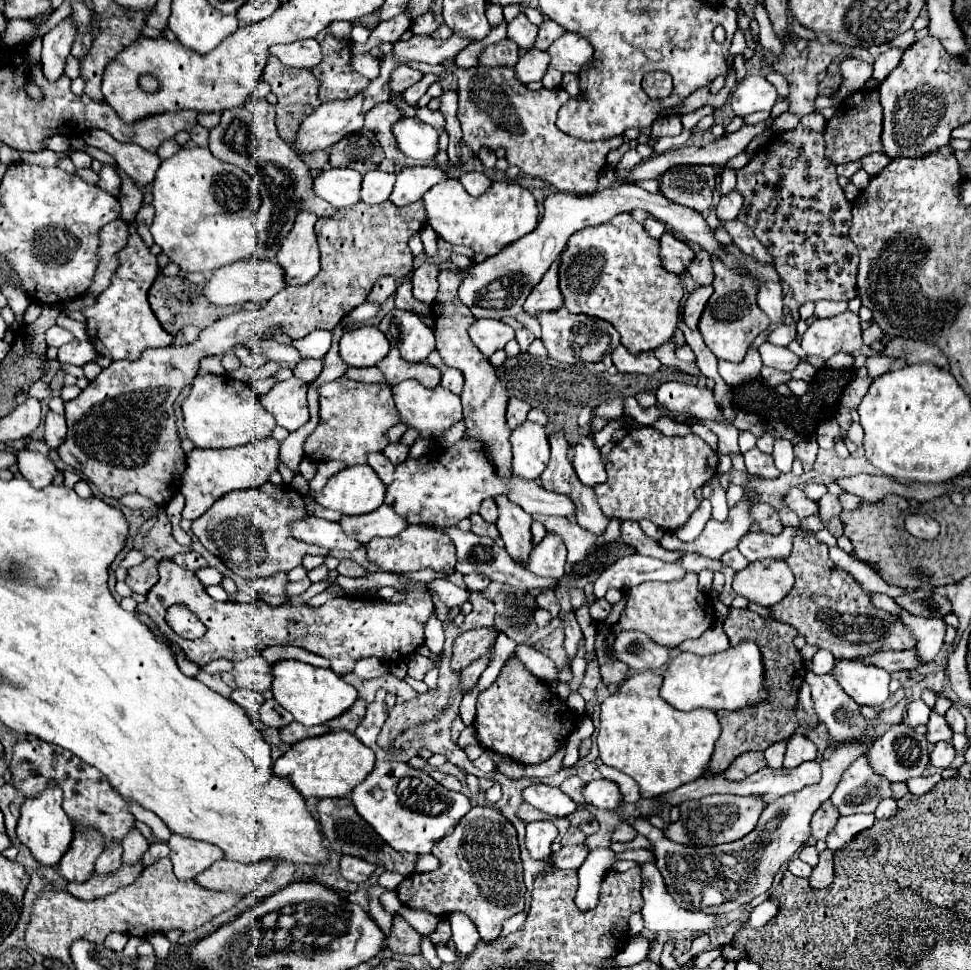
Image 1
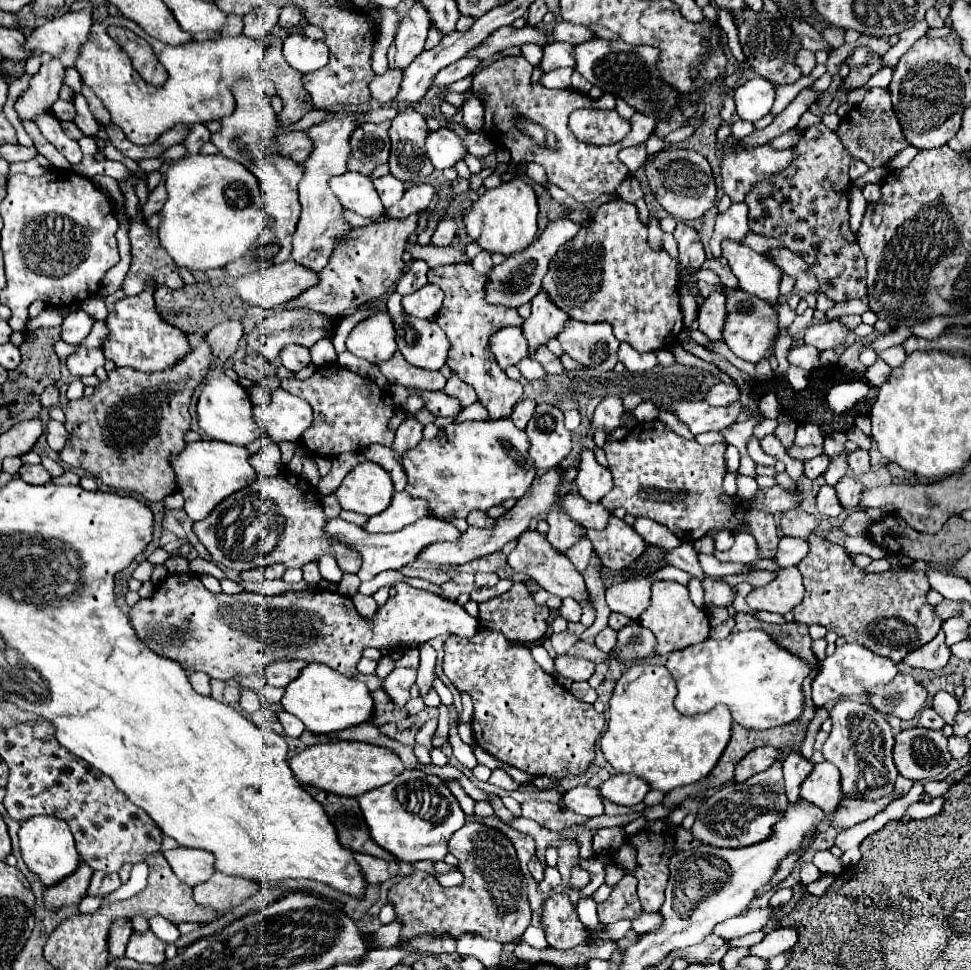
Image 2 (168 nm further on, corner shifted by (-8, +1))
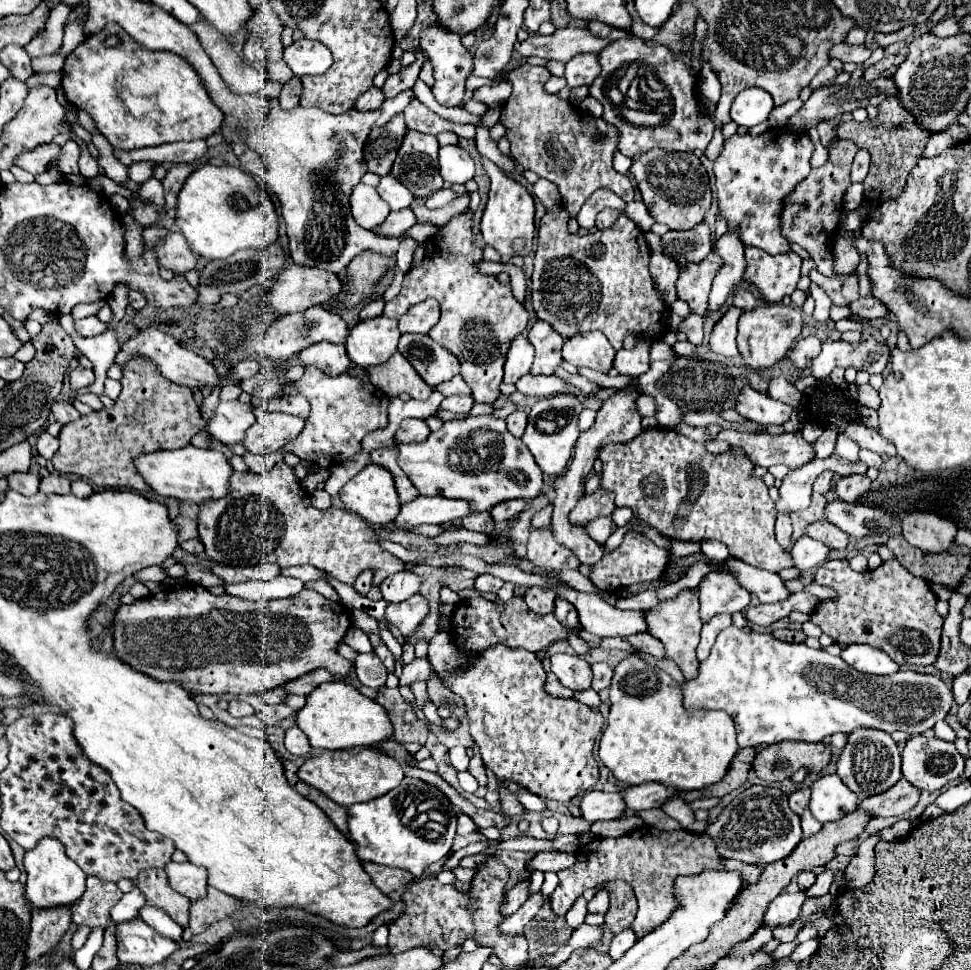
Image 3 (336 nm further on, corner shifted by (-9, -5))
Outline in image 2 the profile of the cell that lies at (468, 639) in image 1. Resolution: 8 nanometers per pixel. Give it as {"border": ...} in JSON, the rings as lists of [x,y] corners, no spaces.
{"border":[[[479,630],[473,638],[461,638],[461,636],[449,636],[447,642],[445,642],[445,660],[443,660],[443,672],[447,674],[447,678],[459,688],[459,692],[463,690],[471,690],[471,696],[473,696],[473,734],[475,734],[475,742],[487,750],[491,756],[495,756],[497,760],[509,764],[509,766],[515,766],[531,776],[575,776],[575,774],[581,774],[589,768],[589,764],[593,762],[595,758],[595,740],[599,738],[599,734],[603,732],[603,726],[605,726],[605,716],[603,714],[597,714],[595,708],[579,698],[575,698],[567,688],[563,688],[551,674],[543,672],[541,666],[533,660],[531,652],[527,646],[515,646],[511,644],[507,638],[503,638],[503,634],[499,632],[493,632],[493,630]]]}

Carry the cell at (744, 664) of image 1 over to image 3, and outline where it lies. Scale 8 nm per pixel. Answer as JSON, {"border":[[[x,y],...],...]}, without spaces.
{"border":[[[736,626],[722,630],[710,650],[710,656],[700,662],[700,674],[692,682],[684,682],[684,704],[706,706],[724,710],[736,726],[740,748],[758,748],[782,740],[822,742],[836,732],[850,734],[858,728],[876,728],[882,732],[902,730],[908,736],[924,734],[938,720],[944,720],[954,706],[952,690],[936,674],[918,674],[914,670],[900,670],[890,676],[872,676],[856,672],[840,656],[832,656],[826,650],[808,648],[804,642],[782,642],[772,634],[742,632]]]}

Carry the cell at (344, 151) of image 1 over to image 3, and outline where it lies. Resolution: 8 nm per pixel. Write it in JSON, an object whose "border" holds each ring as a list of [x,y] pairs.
{"border":[[[404,114],[394,116],[388,124],[374,128],[364,144],[364,160],[368,164],[368,170],[386,176],[394,164],[396,152],[404,140],[406,134],[406,122]]]}

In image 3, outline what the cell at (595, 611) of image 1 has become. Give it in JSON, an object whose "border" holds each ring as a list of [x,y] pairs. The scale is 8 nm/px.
{"border":[[[646,632],[646,634],[636,634],[636,636],[630,636],[630,638],[626,638],[626,640],[628,640],[628,642],[636,648],[636,650],[642,650],[642,652],[646,652],[646,654],[654,656],[656,660],[666,658],[662,642],[660,642],[660,640],[656,640],[654,636],[650,636],[648,632]]]}

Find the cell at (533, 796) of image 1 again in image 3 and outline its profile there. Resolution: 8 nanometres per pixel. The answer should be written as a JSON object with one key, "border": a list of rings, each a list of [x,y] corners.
{"border":[[[592,790],[582,798],[580,810],[582,810],[582,816],[588,822],[614,820],[614,818],[620,818],[626,812],[626,804],[624,804],[624,798],[622,798],[620,792],[608,794],[608,792]]]}

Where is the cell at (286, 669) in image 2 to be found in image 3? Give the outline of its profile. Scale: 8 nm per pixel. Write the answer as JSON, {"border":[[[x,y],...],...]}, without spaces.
{"border":[[[312,670],[304,676],[300,676],[300,680],[292,680],[292,684],[284,684],[284,688],[290,692],[290,694],[302,694],[302,696],[308,696],[316,686],[324,684],[324,682],[332,682],[334,676],[326,670]]]}

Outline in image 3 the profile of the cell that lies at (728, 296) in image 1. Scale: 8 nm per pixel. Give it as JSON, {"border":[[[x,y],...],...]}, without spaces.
{"border":[[[768,304],[768,306],[760,306],[752,312],[744,312],[740,316],[740,322],[738,322],[738,350],[740,350],[740,356],[754,370],[770,368],[786,356],[792,342],[800,336],[800,332],[802,332],[802,310],[796,308],[796,306]]]}

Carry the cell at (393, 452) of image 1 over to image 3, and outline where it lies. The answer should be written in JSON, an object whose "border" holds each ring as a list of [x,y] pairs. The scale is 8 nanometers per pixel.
{"border":[[[410,418],[410,420],[404,420],[396,432],[396,440],[398,442],[422,442],[426,440],[430,434],[430,428],[424,420],[418,420],[418,418]]]}

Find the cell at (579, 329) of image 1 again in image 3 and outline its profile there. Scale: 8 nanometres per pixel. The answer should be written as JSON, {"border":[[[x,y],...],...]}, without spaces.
{"border":[[[584,332],[566,340],[562,348],[562,358],[578,368],[592,368],[596,372],[608,372],[614,362],[614,348],[602,332]]]}

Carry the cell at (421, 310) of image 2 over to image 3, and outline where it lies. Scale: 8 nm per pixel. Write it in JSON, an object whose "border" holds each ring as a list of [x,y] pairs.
{"border":[[[424,300],[412,306],[400,320],[398,328],[402,334],[428,334],[440,318],[440,306],[436,300]]]}

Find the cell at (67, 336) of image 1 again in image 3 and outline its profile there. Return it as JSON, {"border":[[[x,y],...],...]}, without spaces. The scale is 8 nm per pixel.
{"border":[[[86,316],[86,318],[82,318],[82,320],[76,320],[76,330],[78,330],[82,336],[98,336],[98,334],[102,334],[106,328],[108,328],[108,324],[100,322],[96,316]]]}

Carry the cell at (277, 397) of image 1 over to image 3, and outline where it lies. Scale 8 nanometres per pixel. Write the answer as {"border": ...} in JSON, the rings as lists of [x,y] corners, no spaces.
{"border":[[[256,408],[254,414],[256,422],[242,438],[242,446],[252,454],[272,454],[294,440],[304,428],[304,420],[292,414],[270,412],[266,408]]]}

